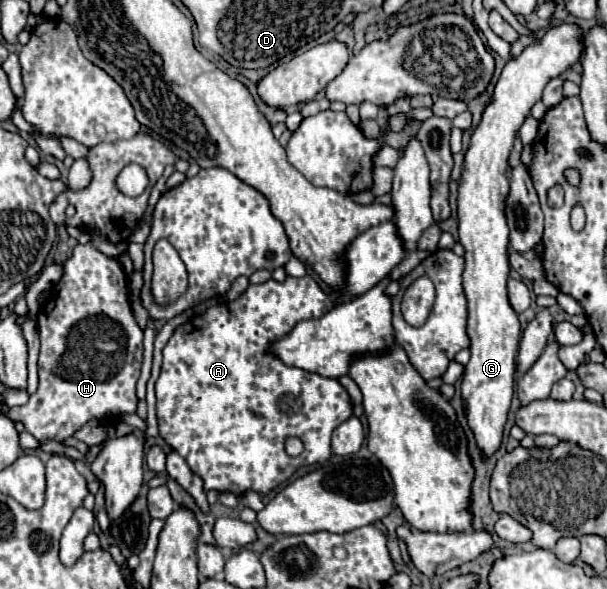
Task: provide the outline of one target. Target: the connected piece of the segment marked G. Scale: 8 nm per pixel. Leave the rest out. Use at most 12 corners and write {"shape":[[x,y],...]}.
{"shape":[[577,24],[511,58],[471,134],[457,194],[471,358],[467,424],[493,456],[521,326],[507,298],[507,166]]}

